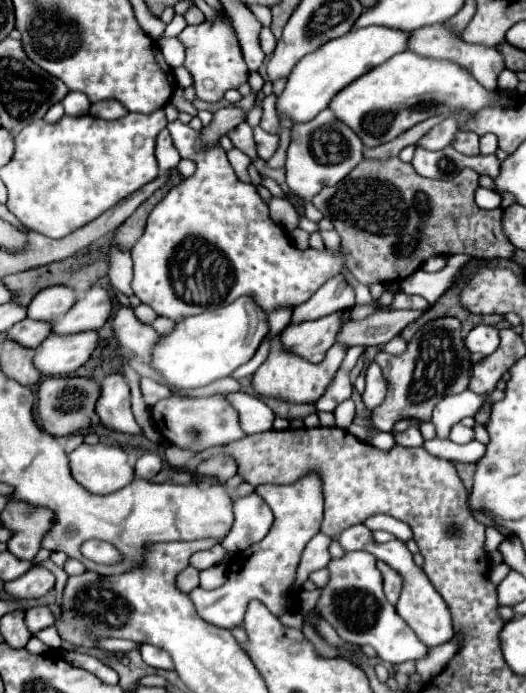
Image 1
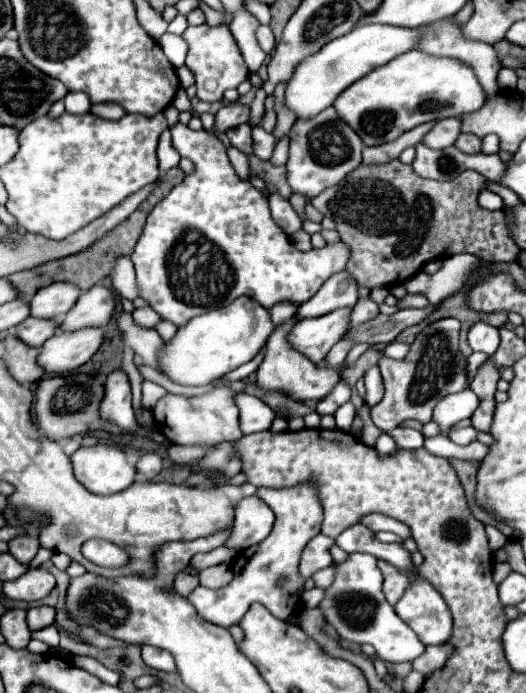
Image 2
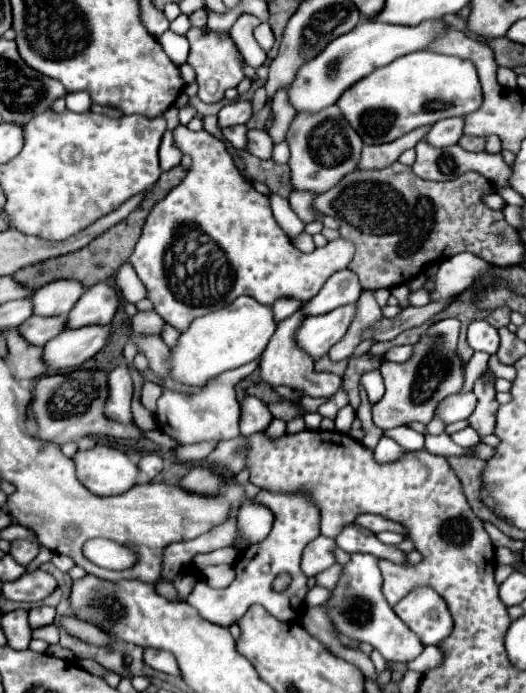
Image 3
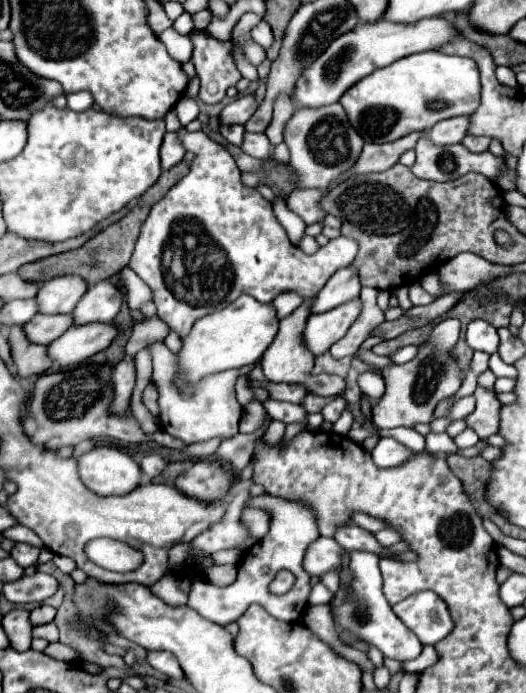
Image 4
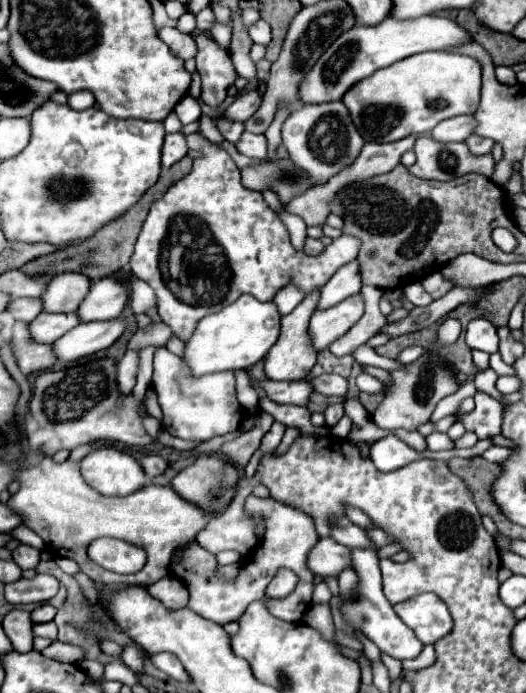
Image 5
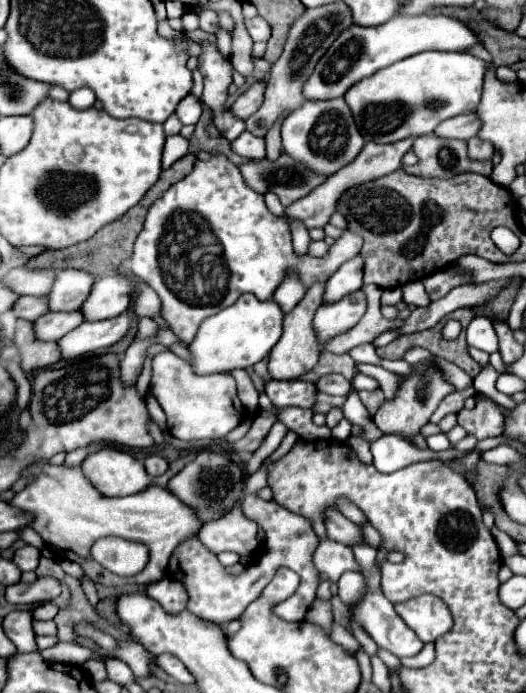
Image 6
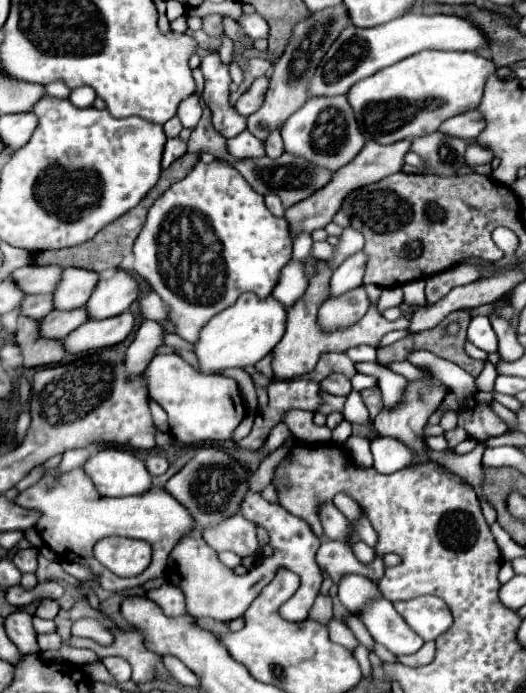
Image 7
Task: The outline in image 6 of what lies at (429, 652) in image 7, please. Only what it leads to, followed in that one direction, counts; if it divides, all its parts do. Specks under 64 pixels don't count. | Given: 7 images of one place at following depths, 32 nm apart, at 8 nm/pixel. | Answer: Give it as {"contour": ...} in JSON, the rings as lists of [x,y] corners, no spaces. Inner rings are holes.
{"contour":[[[428,643],[424,645],[424,648],[422,648],[414,658],[404,658],[404,660],[402,660],[402,666],[406,666],[406,668],[422,668],[422,666],[432,664],[434,659],[435,644]]]}

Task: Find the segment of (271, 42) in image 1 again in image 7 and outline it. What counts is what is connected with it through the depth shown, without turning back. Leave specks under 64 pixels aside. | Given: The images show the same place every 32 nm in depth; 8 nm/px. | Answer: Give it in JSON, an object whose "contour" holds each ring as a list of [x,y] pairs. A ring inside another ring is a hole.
{"contour":[[[252,14],[252,16],[242,16],[240,18],[240,24],[242,28],[246,30],[246,34],[252,38],[252,40],[260,40],[260,38],[268,38],[268,22],[260,16],[260,14]]]}

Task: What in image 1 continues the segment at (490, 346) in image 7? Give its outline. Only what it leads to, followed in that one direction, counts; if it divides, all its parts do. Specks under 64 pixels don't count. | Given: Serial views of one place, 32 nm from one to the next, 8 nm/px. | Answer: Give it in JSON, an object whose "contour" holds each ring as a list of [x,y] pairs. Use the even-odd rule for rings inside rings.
{"contour":[[[476,326],[466,336],[466,348],[472,354],[490,356],[498,348],[498,330],[494,326]]]}

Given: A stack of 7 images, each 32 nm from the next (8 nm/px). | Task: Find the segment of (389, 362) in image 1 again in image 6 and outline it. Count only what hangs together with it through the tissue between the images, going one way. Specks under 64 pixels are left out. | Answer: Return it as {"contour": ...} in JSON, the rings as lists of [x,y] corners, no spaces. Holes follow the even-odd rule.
{"contour":[[[448,320],[446,324],[444,324],[444,328],[442,328],[442,338],[444,340],[456,340],[458,338],[458,334],[460,334],[460,322],[458,320]],[[418,362],[412,366],[412,374],[404,376],[398,374],[400,378],[400,386],[396,390],[396,396],[390,400],[384,400],[384,404],[378,408],[378,412],[374,414],[374,424],[386,432],[386,434],[404,434],[404,436],[412,436],[416,434],[432,416],[432,412],[436,410],[436,406],[440,404],[440,400],[448,394],[452,394],[456,388],[442,376],[442,372],[436,368],[434,362]]]}

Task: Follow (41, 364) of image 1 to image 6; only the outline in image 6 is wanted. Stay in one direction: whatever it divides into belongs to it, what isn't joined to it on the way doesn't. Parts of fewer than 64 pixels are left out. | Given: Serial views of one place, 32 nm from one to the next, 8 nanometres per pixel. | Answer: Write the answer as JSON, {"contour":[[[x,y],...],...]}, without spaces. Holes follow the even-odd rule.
{"contour":[[[120,314],[102,322],[82,322],[78,328],[62,336],[56,344],[60,348],[62,360],[74,360],[84,354],[94,354],[98,350],[106,350],[116,344],[128,330],[130,318]]]}

